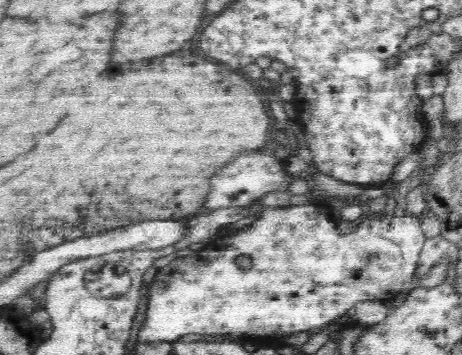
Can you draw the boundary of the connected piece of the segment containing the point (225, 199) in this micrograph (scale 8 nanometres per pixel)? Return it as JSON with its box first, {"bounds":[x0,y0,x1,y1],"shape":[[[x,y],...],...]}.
{"bounds":[203,152,292,211],"shape":[[[247,152],[233,158],[219,174],[211,178],[211,190],[205,196],[203,211],[219,210],[221,208],[247,208],[249,204],[263,198],[271,192],[285,192],[292,183],[291,177],[285,173],[285,164],[267,152]]]}

